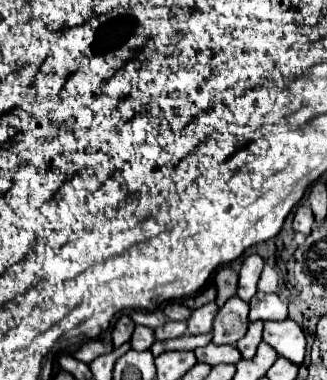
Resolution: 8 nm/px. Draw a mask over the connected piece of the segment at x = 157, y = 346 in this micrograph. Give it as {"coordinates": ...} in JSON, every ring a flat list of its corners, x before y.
{"coordinates":[[212,333,206,335,182,335,178,339,168,339,168,341,156,341,150,351,154,357,158,357,164,351,194,351,196,347,208,345,212,341]]}

